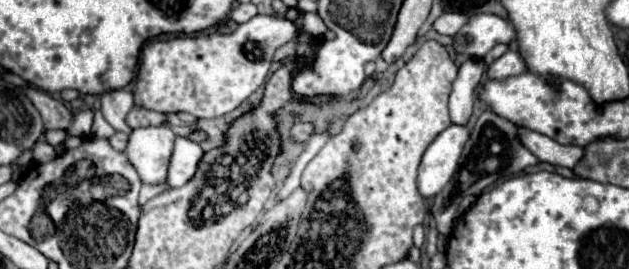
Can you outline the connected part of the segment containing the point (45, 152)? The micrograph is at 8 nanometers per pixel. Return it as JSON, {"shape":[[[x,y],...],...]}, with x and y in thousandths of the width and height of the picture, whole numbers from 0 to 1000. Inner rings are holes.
{"shape":[[[59,524],[59,532],[52,539],[52,591],[56,591],[56,606],[81,599],[87,576],[91,576],[87,554],[84,554],[78,532],[72,532],[72,524]]]}

